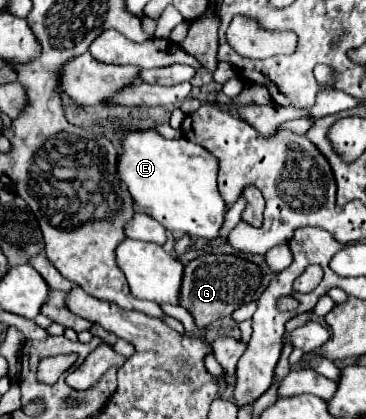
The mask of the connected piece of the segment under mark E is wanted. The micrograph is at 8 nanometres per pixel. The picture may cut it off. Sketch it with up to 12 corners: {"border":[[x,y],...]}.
{"border":[[128,133],[120,181],[168,231],[216,239],[218,159]]}

